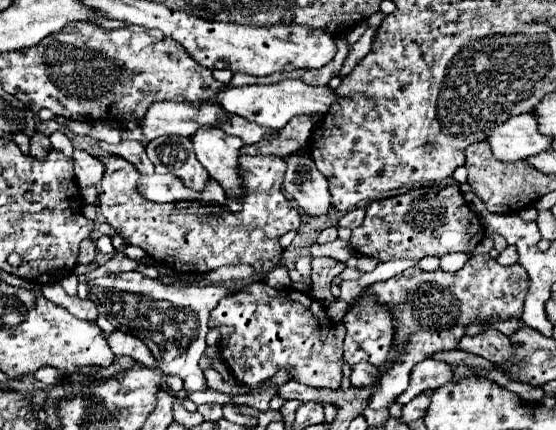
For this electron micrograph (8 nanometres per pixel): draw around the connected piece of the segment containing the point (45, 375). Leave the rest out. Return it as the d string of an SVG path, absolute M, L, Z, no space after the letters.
M51 366L39 368L33 376L35 376L35 380L39 380L39 382L43 382L43 384L47 384L47 386L55 386L55 384L59 384L61 378L63 378L63 374L61 374L59 370L51 368Z

